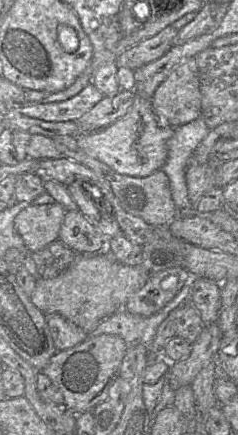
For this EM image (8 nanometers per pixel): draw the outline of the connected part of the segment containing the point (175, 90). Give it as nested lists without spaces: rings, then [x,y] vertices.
[[[196,57],[184,60],[156,88],[151,104],[159,119],[172,127],[187,124],[201,113]]]

